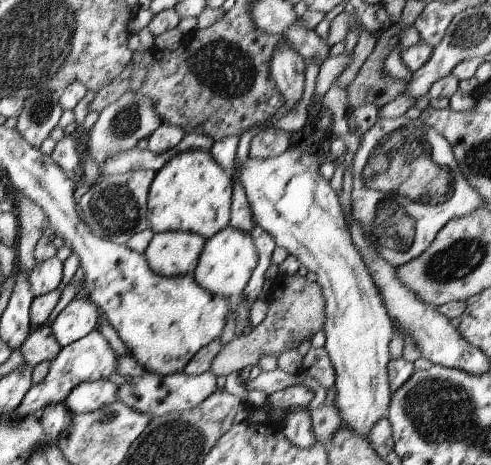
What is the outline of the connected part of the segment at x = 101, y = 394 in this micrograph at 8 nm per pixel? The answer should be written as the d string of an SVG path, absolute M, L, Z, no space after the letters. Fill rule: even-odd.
M95 380L95 382L85 382L75 386L63 404L73 416L79 414L89 414L99 408L107 408L117 400L117 386L111 384L109 380Z

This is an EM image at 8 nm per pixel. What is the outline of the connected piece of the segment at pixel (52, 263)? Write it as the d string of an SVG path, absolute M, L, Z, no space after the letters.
M55 256L49 260L37 262L33 266L33 270L27 274L31 296L39 298L39 296L45 296L45 294L57 290L59 282L61 282L61 270L63 270L63 262L59 262Z

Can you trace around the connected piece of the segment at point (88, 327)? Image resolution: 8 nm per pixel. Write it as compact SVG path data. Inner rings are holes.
M75 296L57 314L57 320L53 320L53 324L49 324L53 338L57 340L57 344L61 348L81 340L89 332L97 330L97 326L99 326L97 314L99 314L97 306L93 306L93 302L87 296Z

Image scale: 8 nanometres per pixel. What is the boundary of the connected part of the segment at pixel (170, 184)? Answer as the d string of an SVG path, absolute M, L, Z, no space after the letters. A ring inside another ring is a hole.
M189 150L183 154L177 154L171 158L153 178L149 186L147 196L147 222L149 230L153 234L165 234L165 232L191 232L199 234L205 240L213 238L217 232L225 230L231 220L231 196L233 196L233 178L223 170L217 162L213 162L209 152L201 150Z

